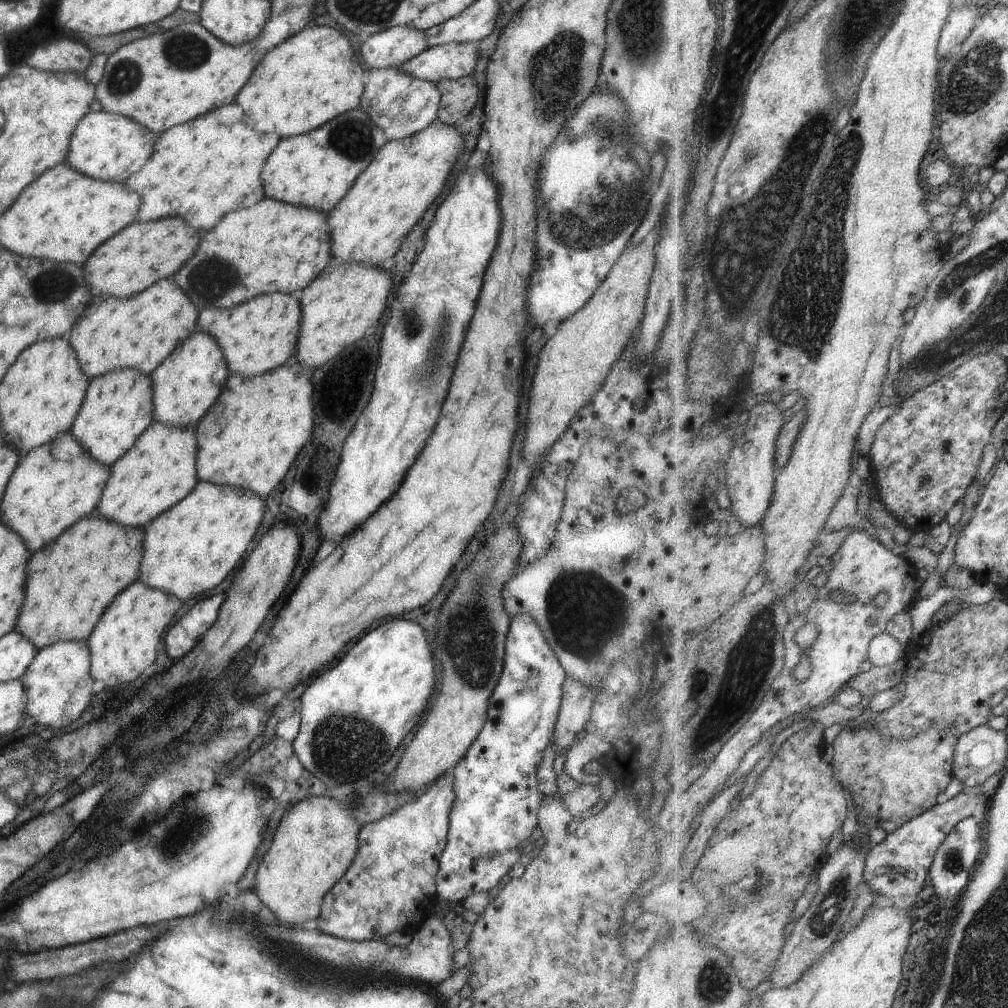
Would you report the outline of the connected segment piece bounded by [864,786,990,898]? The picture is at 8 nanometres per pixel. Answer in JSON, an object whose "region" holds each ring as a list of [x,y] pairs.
{"region":[[[981,787],[964,790],[954,799],[943,799],[925,814],[900,826],[888,827],[884,841],[868,849],[864,880],[876,893],[885,896],[916,896],[921,892],[923,884],[929,879],[930,868],[933,866],[937,851],[945,839],[949,839],[954,828],[962,820],[973,816],[977,806],[988,808],[990,798]]]}

